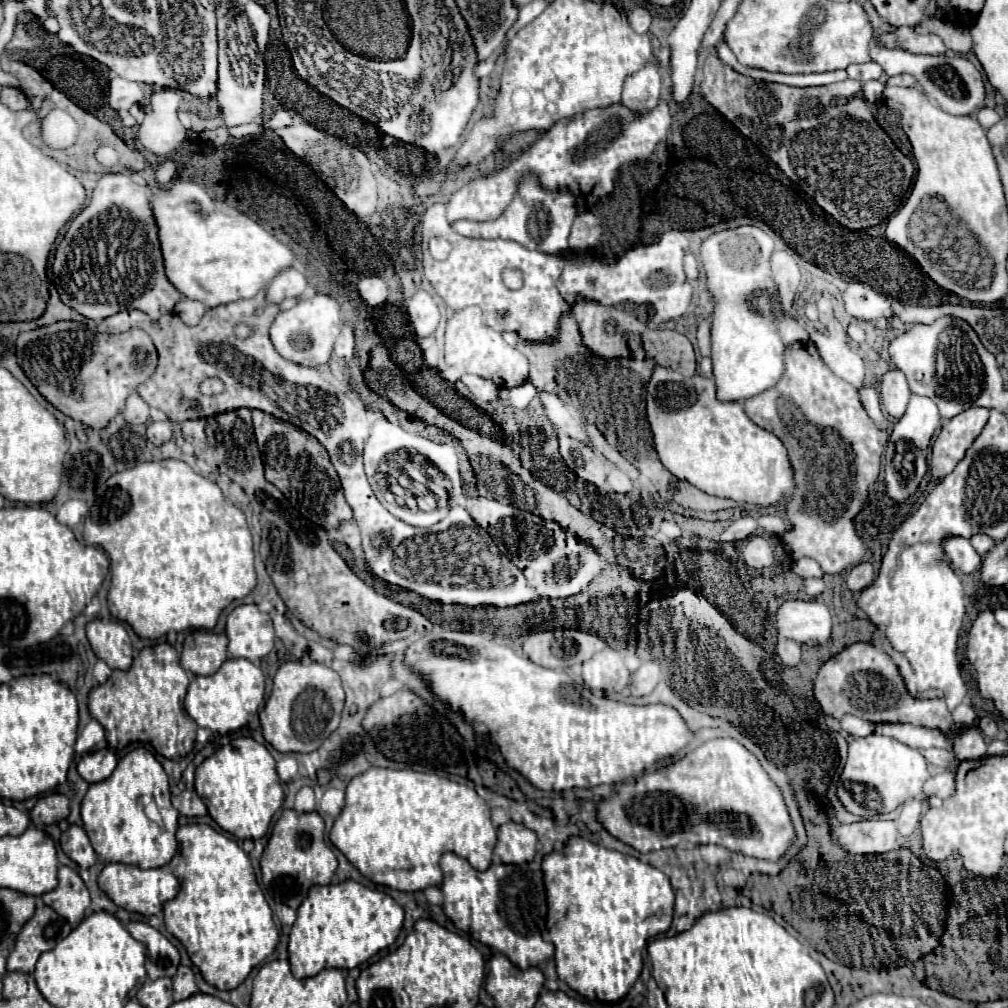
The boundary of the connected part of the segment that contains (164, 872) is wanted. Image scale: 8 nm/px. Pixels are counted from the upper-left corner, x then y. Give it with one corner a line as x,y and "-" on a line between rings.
110,863
102,869
100,877
98,877
98,887
118,905
124,907
130,913
140,913
140,915
156,915
162,911
164,903
174,899
178,889
180,889
180,881
170,873
168,867
160,867
156,869
140,869
136,865
122,865
122,863

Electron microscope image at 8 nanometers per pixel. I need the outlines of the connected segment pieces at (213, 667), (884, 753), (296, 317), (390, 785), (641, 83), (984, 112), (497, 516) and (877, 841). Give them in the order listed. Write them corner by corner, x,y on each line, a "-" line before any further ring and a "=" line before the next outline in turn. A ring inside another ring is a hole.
192,631
186,635
182,667
194,675
214,675
228,659
228,639
224,633
=
868,735
868,737
862,737
862,739
854,739
850,745
848,745
848,761
842,769
842,775
840,775
840,789
836,789
836,795
840,799
840,803
844,805
844,809
852,815
858,815
862,819
872,819
874,815
880,815
880,813
890,813
894,811
898,805
902,805
906,799
914,799
916,795
922,793
922,785
924,781
930,777
928,773
928,765
926,765
926,759
922,757
920,751
908,747
908,745
902,745
898,743
896,739
892,737
882,737
882,735
-
846,783
860,783
860,787
866,787
870,791
870,803
846,803
846,799
850,797
852,801
852,795
846,793
=
316,293
310,299
302,299
298,305
294,305
288,311
280,311
270,327
270,339
276,347
276,351
298,365
320,365
330,359
334,339
340,331
342,317
340,317
340,305
336,299
=
370,767
346,787
346,805
330,831
330,841
372,883
398,891
442,885
440,857
448,851
468,859
478,871
492,863
496,827
473,787
432,771
=
648,63
638,73
630,75
624,83
622,105
638,115
648,115
660,101
660,73
654,63
=
982,107
982,109
978,111
976,119
980,121
980,125
982,125
982,127
986,127
986,129
988,129
988,127
992,127
992,125
994,125
994,123
996,123
1000,117
998,117
998,113
994,113
992,109
988,109
988,107
=
468,497
466,511
480,527
484,527
484,531
488,531
488,535
492,535
498,549
508,555
508,559
512,559
516,567
522,569
524,577
538,591
540,597
558,599
576,595
586,589
586,585
594,579
596,571
606,567
606,563
592,547
578,543
570,549
566,543
566,531
554,521
544,523
542,517
524,511
520,511
518,519
516,507
486,497
=
860,821
840,825
832,839
848,853
886,853
898,849
898,829
894,821

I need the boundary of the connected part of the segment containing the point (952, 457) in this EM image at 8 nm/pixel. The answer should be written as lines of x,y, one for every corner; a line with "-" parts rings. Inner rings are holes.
970,407
960,415
952,417
948,423
944,423
936,443
932,445
930,469
934,479
942,479
948,473
952,473
956,463
964,457
966,449
980,435
986,421
988,421
986,407

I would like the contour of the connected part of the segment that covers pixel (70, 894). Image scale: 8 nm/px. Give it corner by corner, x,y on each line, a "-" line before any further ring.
70,867
58,869
58,887
50,893
44,893
42,899
58,915
68,919
72,927
76,927
82,921
84,911
90,905
90,895
84,881

